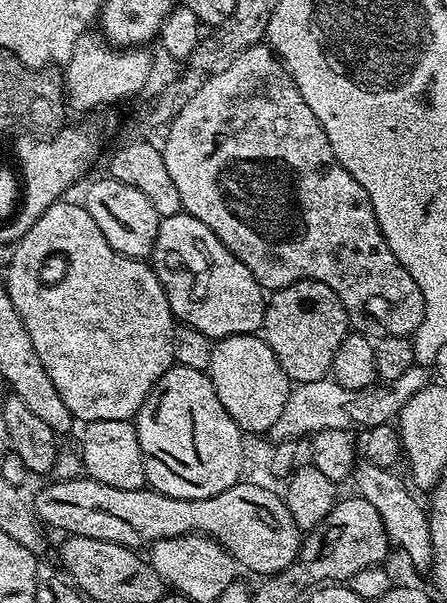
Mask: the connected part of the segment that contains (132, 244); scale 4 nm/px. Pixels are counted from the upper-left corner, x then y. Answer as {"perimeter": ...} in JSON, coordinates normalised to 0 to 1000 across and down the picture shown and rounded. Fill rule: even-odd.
{"perimeter":[[[248,292],[230,294],[199,305],[183,330],[188,348],[210,358],[210,371],[219,371],[228,391],[237,391],[237,405],[246,405],[255,418],[284,428],[338,430],[358,376],[358,353],[318,318],[309,318],[309,312],[291,312],[291,305],[273,305]]]}

